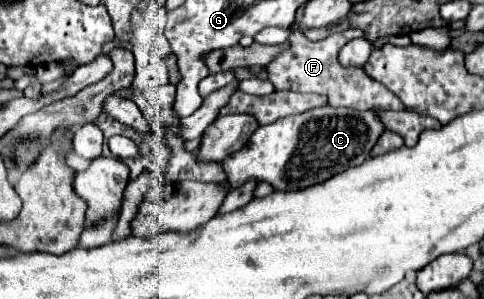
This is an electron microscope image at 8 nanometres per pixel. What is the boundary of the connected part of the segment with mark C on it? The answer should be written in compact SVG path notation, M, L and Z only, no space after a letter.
M325 105L295 117L283 117L283 121L271 125L261 125L243 149L223 159L221 167L231 187L241 187L247 179L255 179L269 183L275 191L297 191L361 165L383 131L385 125L375 111L335 109Z

